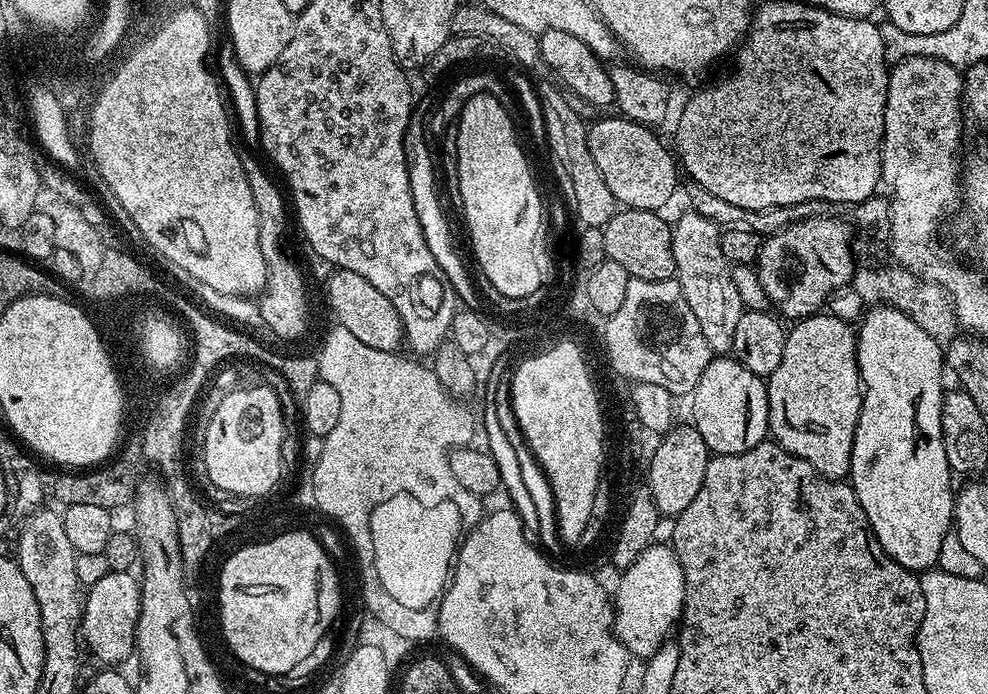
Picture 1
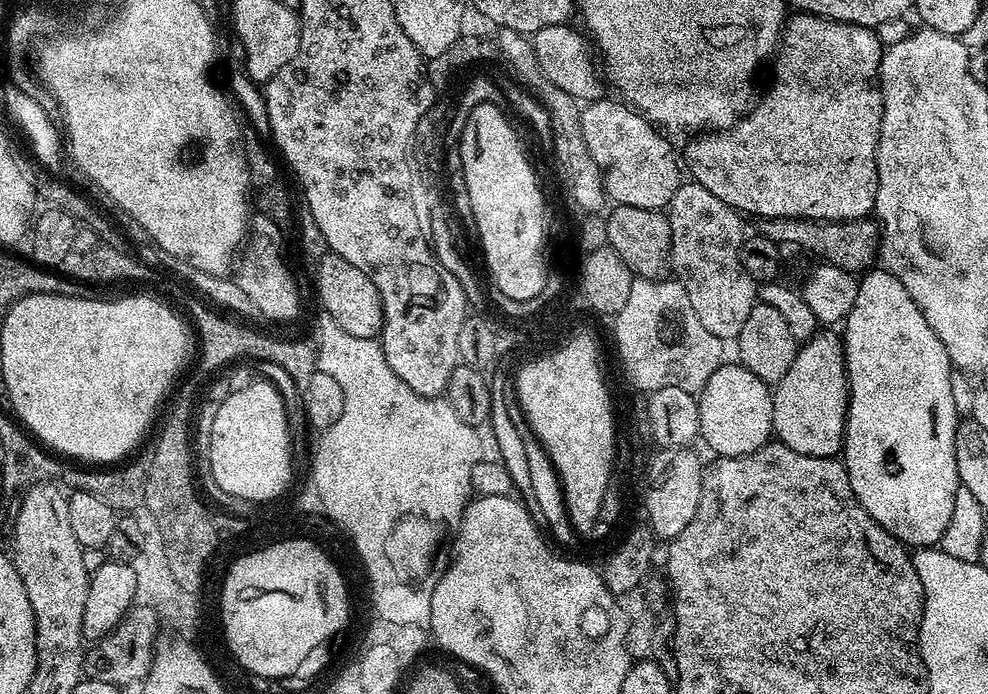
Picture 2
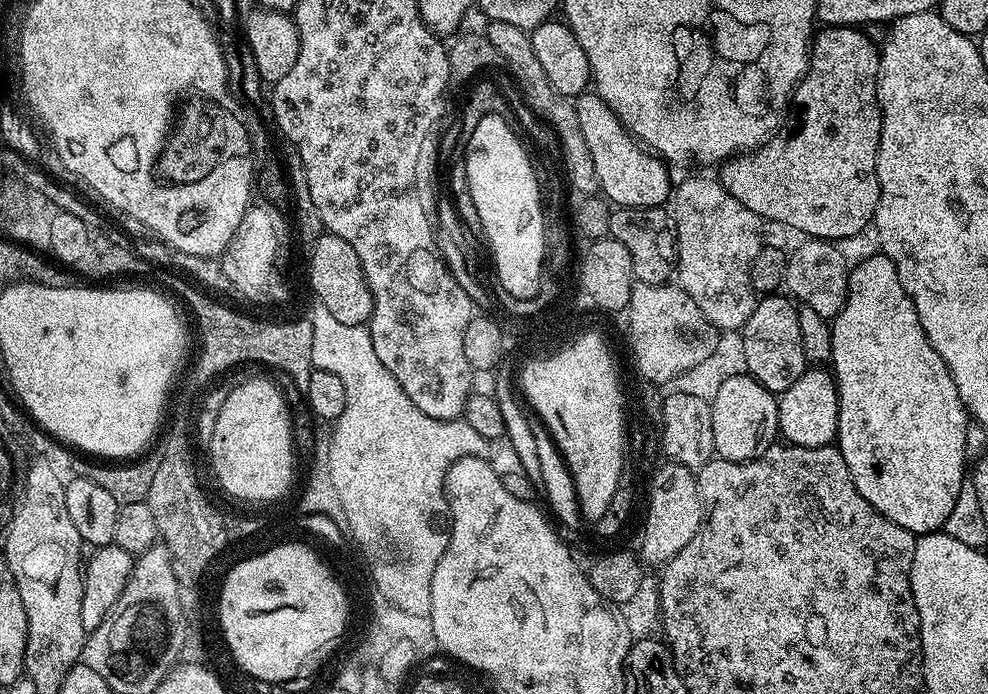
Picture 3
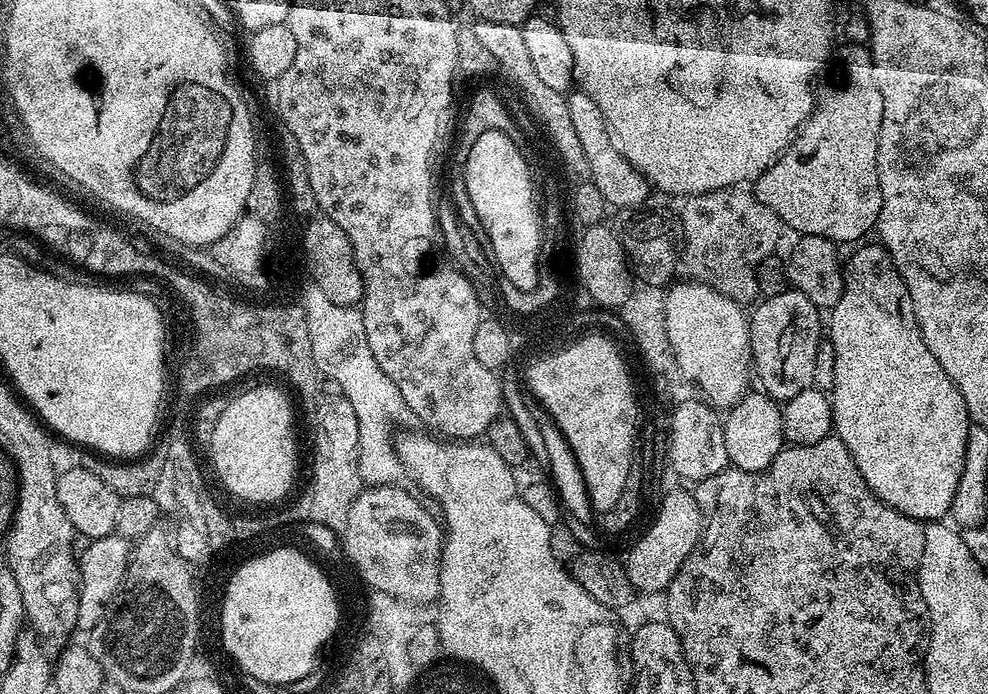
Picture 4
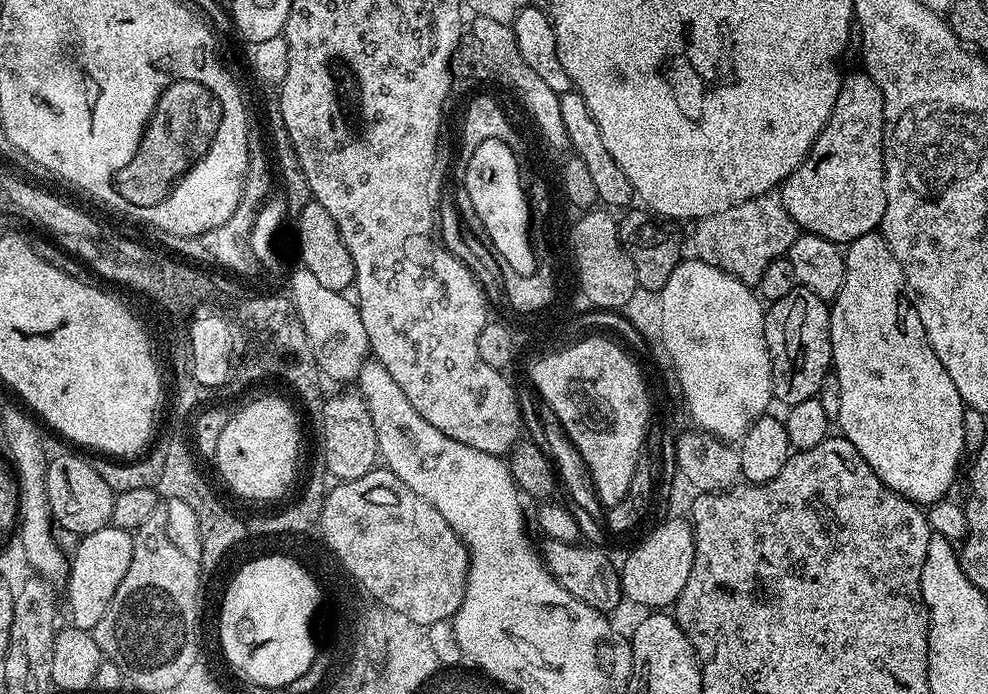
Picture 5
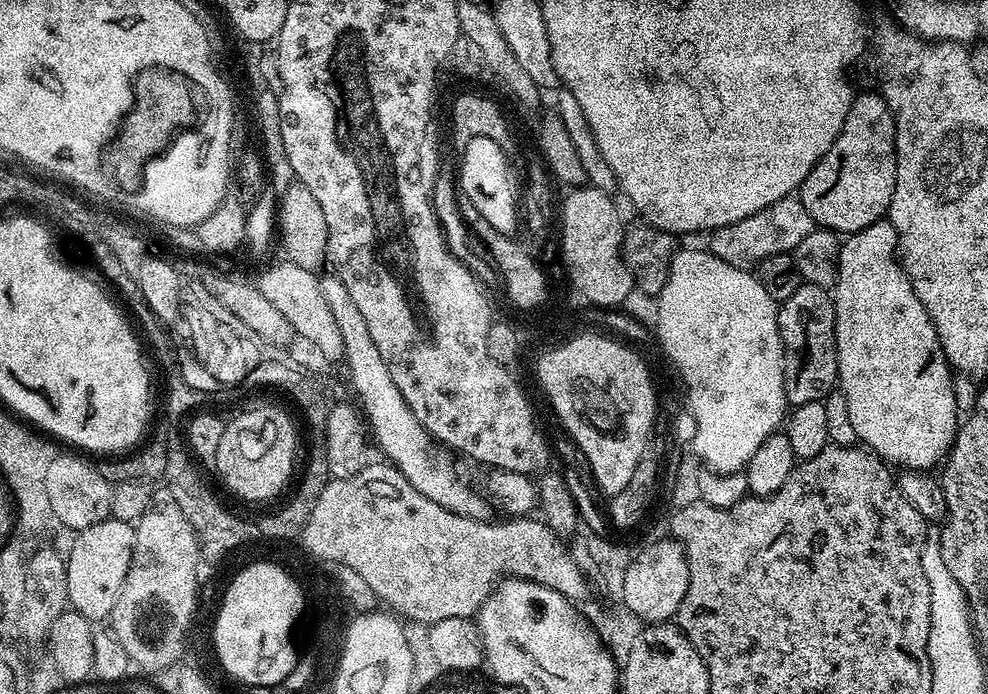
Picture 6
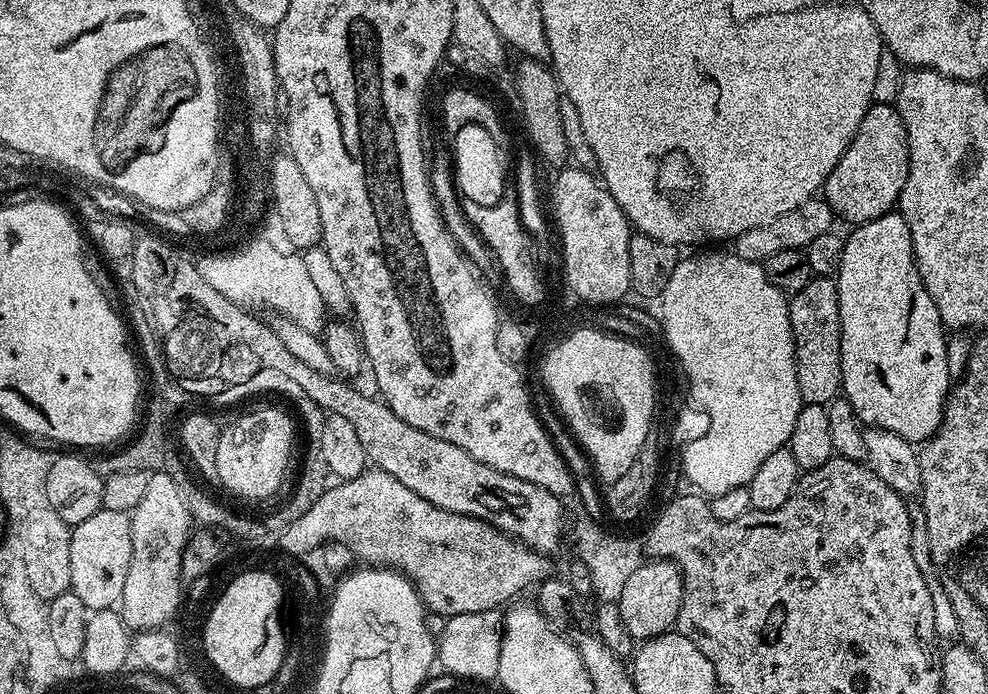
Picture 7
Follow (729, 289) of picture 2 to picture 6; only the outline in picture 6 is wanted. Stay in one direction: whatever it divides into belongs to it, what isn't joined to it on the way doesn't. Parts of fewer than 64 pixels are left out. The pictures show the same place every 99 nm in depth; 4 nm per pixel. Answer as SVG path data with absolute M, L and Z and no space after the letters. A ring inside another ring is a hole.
M790 195L766 206L764 210L758 210L758 214L750 214L750 218L742 218L742 222L715 229L710 236L710 251L722 258L722 262L730 262L730 266L752 270L774 254L792 254L802 238L806 238L813 229L806 206L802 206L802 202L795 195Z

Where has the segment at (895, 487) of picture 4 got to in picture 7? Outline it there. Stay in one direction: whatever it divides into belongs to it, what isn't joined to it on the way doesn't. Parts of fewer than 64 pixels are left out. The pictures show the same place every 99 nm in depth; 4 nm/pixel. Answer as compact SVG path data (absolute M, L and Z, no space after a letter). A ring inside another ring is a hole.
M893 210L873 220L867 220L865 224L855 225L851 230L853 232L849 236L847 234L843 237L843 248L839 253L838 263L834 271L836 289L838 290L838 310L840 311L840 365L842 366L840 382L843 399L848 400L850 406L854 406L854 414L860 419L861 425L885 428L909 442L929 440L938 430L940 420L944 417L944 406L950 391L948 341L946 329L940 322L938 306L934 302L934 298L925 290L922 278L916 269L916 259L912 253L910 226L906 226L906 218L901 216L899 211Z

